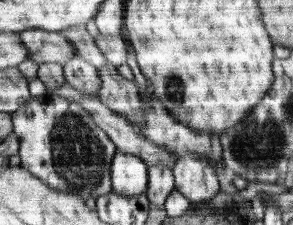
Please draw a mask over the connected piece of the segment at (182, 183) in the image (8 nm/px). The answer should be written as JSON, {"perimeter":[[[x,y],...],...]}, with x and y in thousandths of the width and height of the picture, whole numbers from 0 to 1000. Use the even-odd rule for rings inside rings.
{"perimeter":[[[625,693],[587,747],[597,840],[652,902],[710,898],[751,844],[751,809],[730,747],[703,711]]]}

